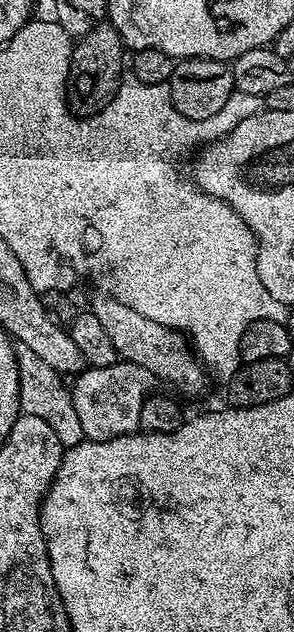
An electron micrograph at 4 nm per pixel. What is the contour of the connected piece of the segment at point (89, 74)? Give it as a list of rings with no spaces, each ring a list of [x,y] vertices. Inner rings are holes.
[[[98,23],[74,44],[70,60],[68,104],[78,117],[88,119],[97,113],[116,95],[123,84],[121,72],[127,69],[127,46],[114,25]]]

